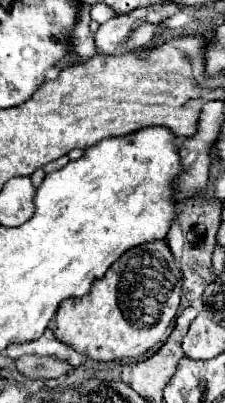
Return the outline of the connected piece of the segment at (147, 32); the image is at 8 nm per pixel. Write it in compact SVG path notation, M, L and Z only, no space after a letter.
M142 24L140 28L136 28L136 30L130 34L130 38L126 40L124 48L126 48L126 50L138 50L138 48L142 48L144 44L148 44L148 42L154 38L154 34L156 34L156 24Z

